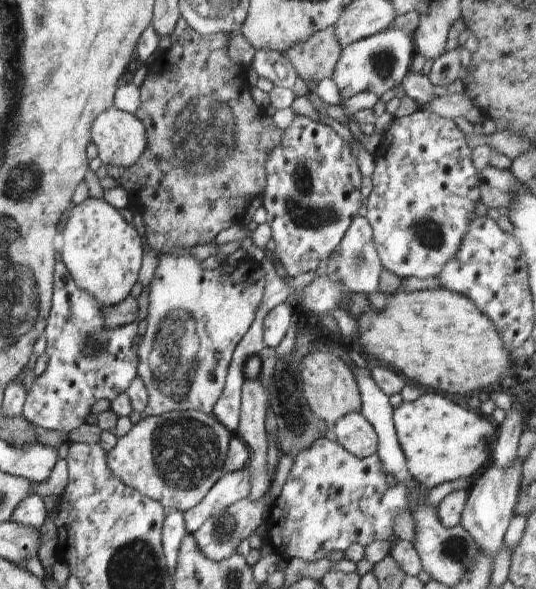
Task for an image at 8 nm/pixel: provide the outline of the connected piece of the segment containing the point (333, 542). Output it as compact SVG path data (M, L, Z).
M319 438L311 444L311 447L300 451L294 457L294 464L288 478L282 487L281 494L269 507L268 517L265 521L267 529L267 546L272 547L277 555L286 560L303 559L303 561L316 562L324 558L329 551L345 551L351 544L358 543L363 547L376 541L391 539L394 517L401 508L409 509L414 504L415 498L421 498L436 508L441 500L453 490L468 487L464 481L445 482L430 490L411 492L408 486L396 484L390 487L385 480L387 475L380 457L375 453L359 459L345 451L341 444Z

